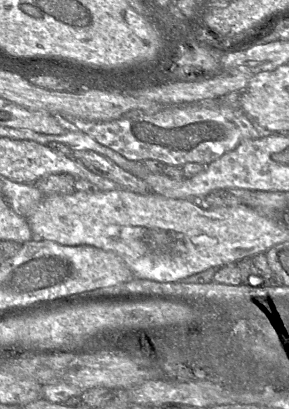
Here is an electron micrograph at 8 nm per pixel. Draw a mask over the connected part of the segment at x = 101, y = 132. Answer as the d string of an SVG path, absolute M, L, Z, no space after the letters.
M175 105L154 115L128 112L122 118L92 122L72 115L53 115L66 131L81 131L130 161L156 160L182 167L187 163L209 165L241 142L273 134L252 122L239 107Z

